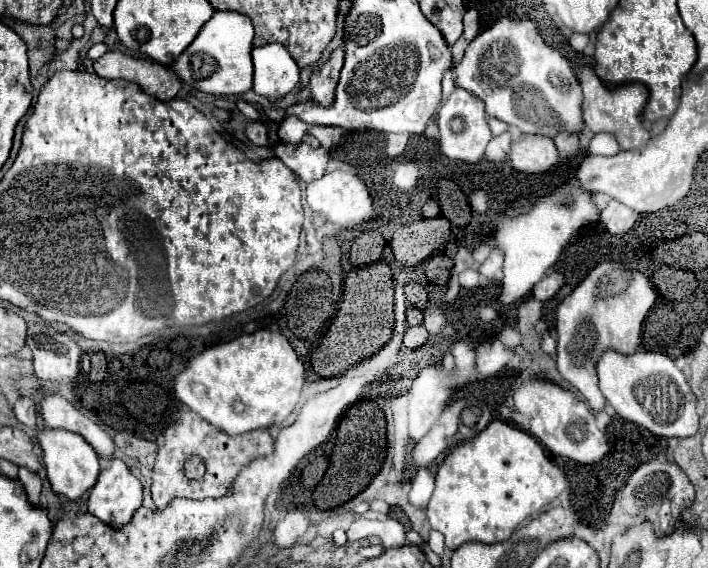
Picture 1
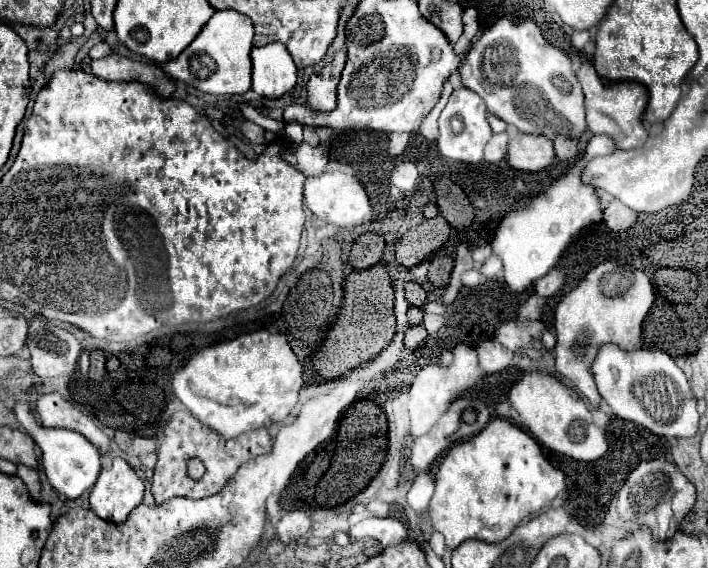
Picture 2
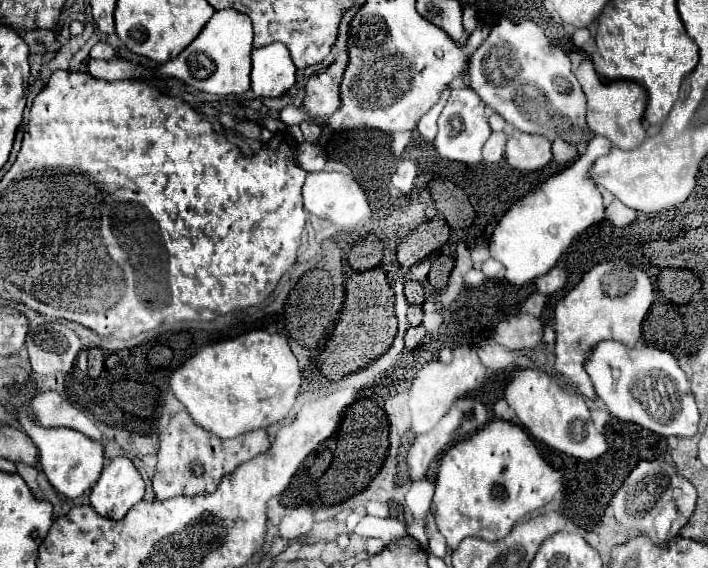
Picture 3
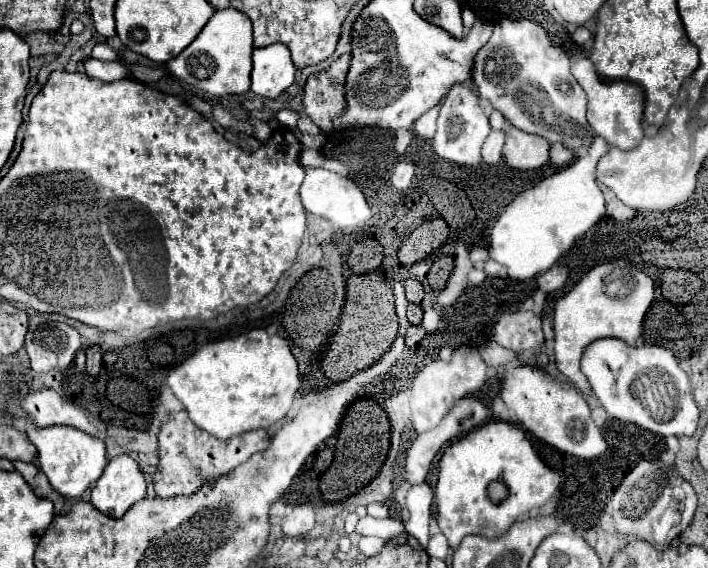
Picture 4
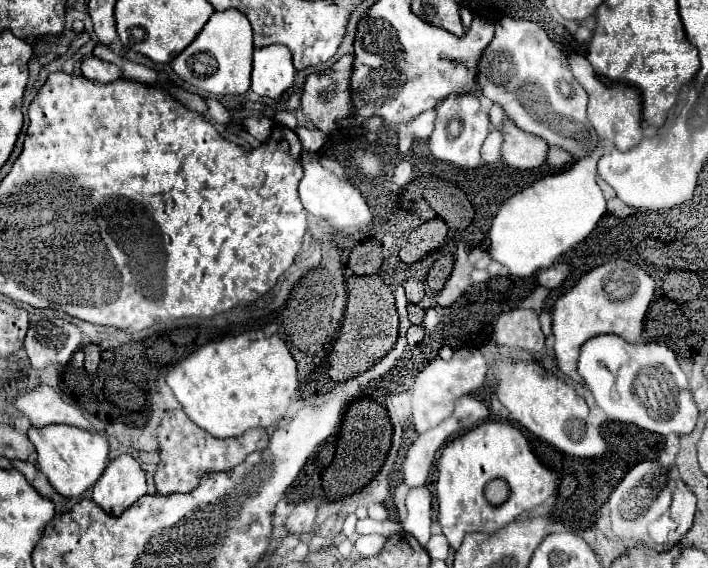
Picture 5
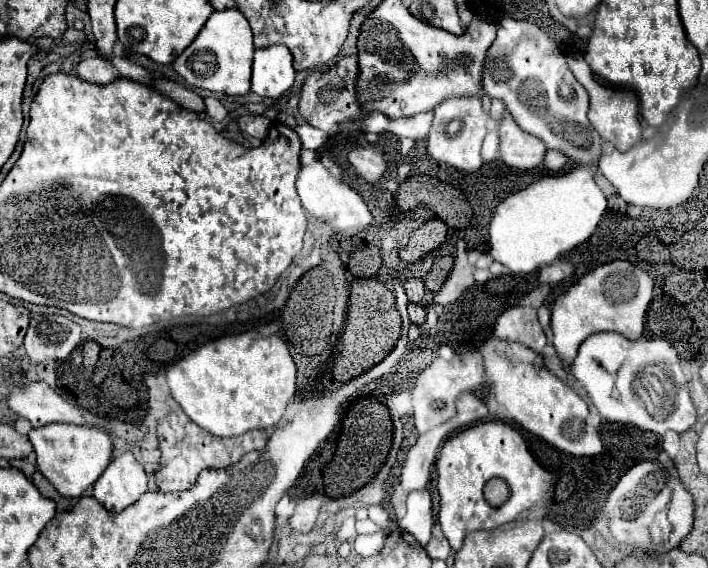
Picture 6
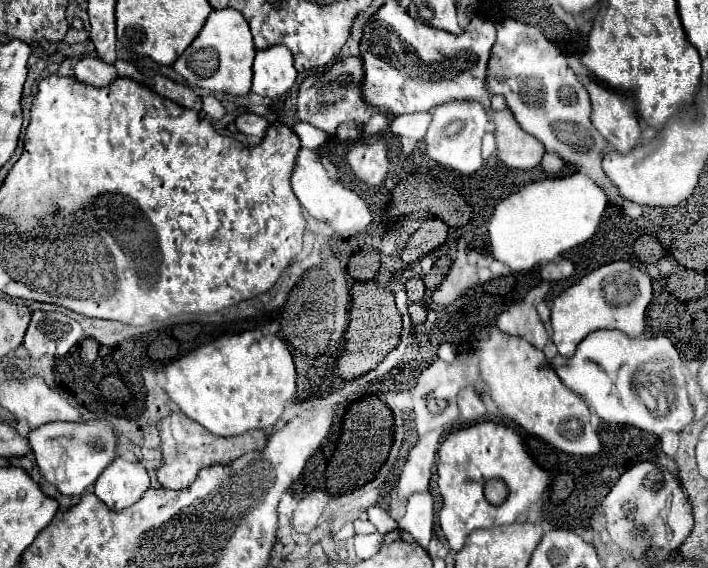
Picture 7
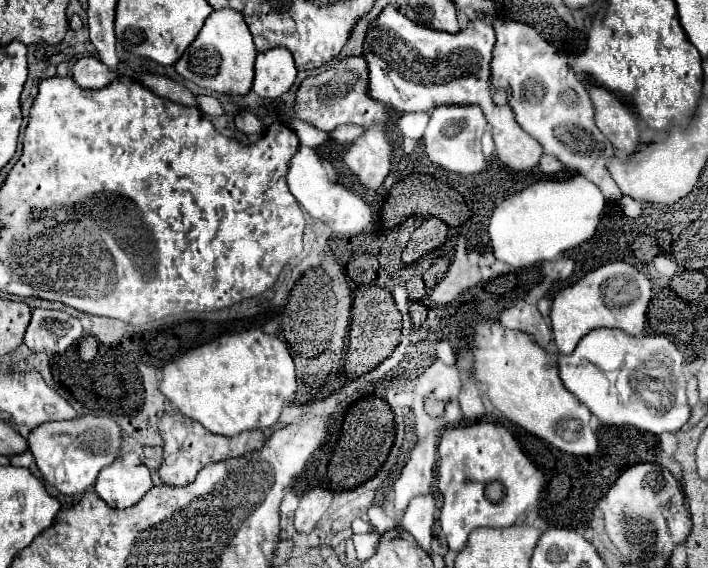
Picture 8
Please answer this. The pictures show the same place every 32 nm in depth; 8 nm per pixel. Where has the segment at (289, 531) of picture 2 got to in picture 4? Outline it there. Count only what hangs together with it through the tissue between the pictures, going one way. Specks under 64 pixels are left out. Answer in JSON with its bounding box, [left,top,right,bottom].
[282,504,314,538]

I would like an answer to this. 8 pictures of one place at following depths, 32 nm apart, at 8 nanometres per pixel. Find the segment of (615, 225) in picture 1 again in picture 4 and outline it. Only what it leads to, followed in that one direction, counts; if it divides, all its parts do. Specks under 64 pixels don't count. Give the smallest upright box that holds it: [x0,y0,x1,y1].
[606,200,636,222]

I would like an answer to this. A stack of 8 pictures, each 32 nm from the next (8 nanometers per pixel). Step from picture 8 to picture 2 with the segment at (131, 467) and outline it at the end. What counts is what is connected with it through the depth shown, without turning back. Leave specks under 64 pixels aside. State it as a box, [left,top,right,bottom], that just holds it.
[90,458,144,524]

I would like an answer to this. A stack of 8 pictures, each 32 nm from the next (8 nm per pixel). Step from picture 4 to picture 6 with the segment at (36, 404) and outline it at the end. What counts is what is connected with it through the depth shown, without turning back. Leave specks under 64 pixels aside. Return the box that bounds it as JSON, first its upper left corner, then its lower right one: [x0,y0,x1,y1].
[8,382,84,428]

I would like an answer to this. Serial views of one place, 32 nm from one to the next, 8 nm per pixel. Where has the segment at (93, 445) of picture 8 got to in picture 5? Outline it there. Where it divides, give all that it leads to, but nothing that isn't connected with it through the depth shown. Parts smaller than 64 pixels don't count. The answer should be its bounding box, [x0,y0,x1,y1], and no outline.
[28,424,108,498]

